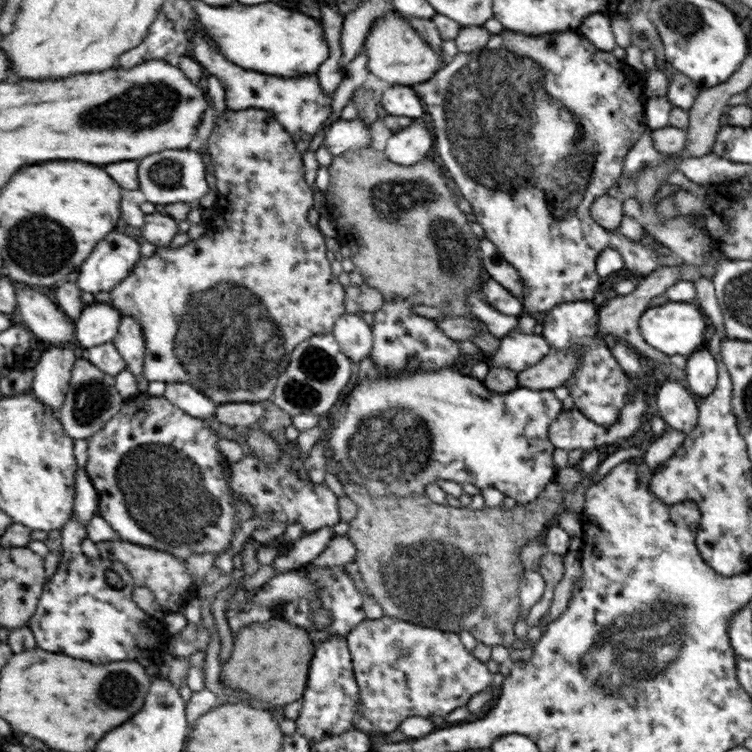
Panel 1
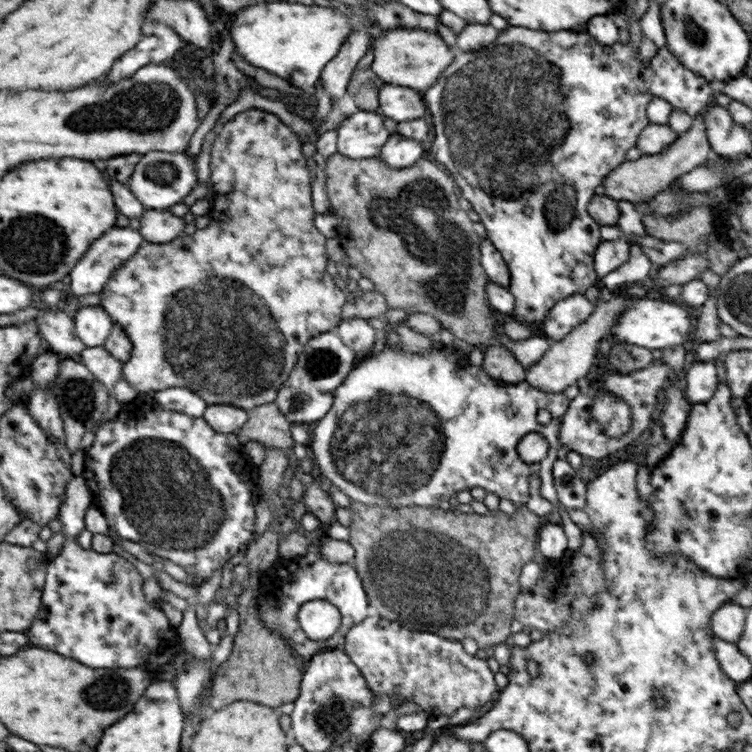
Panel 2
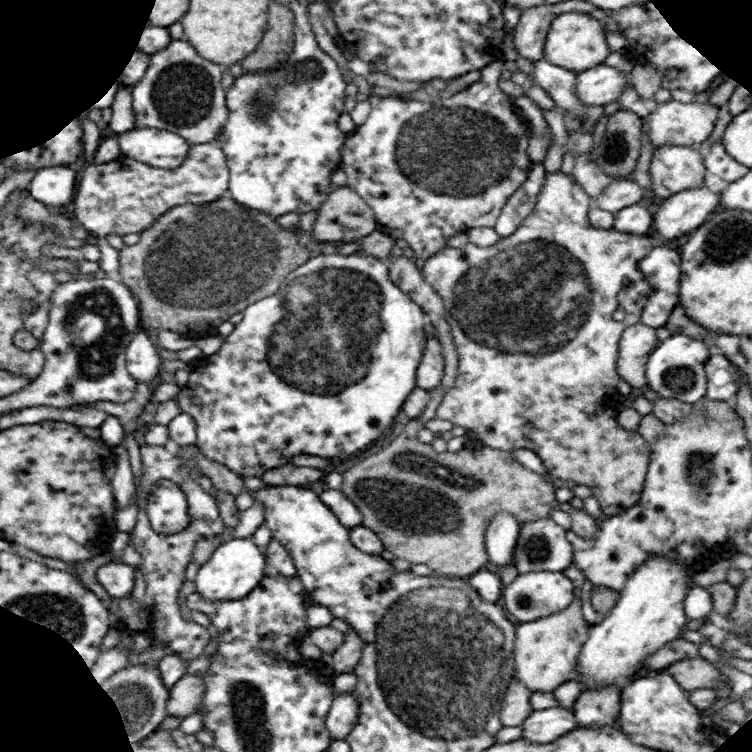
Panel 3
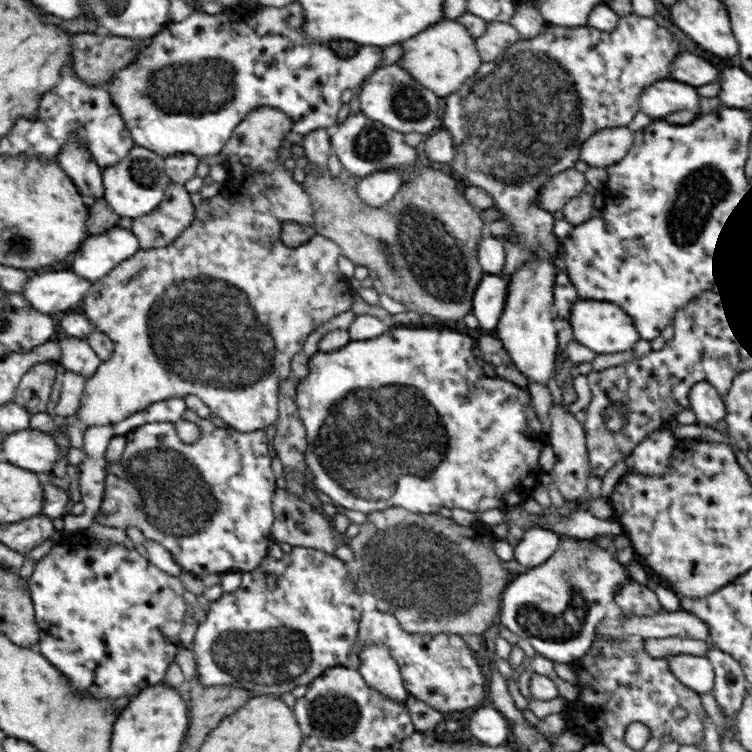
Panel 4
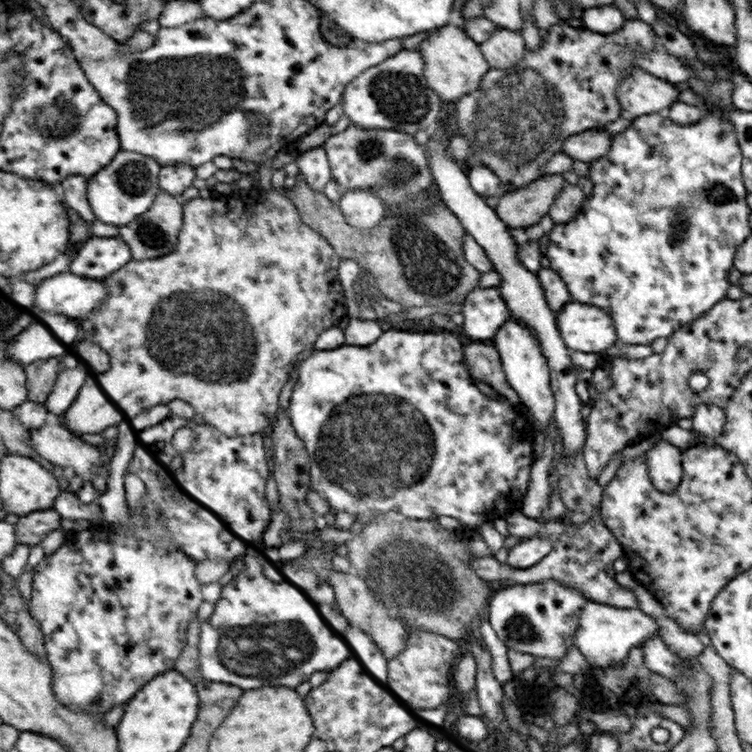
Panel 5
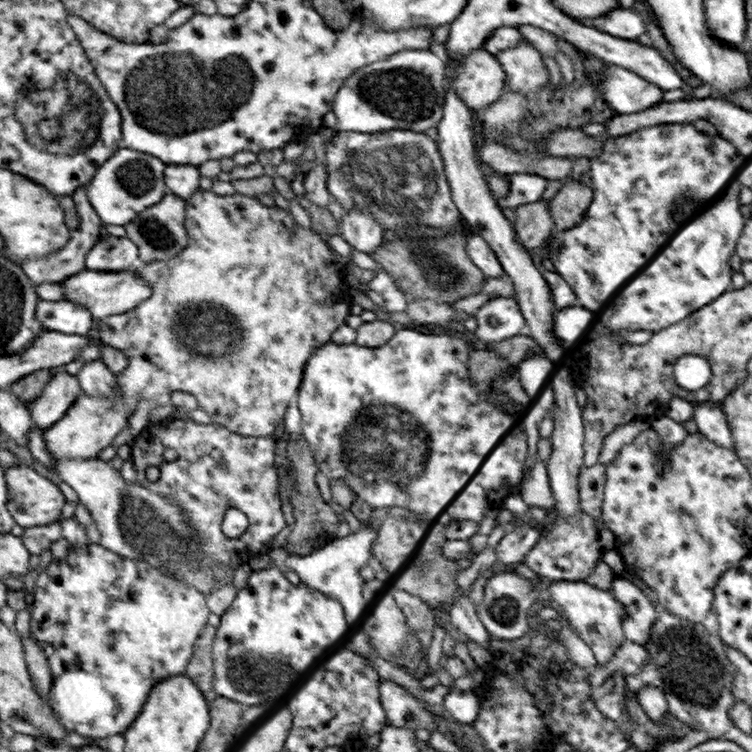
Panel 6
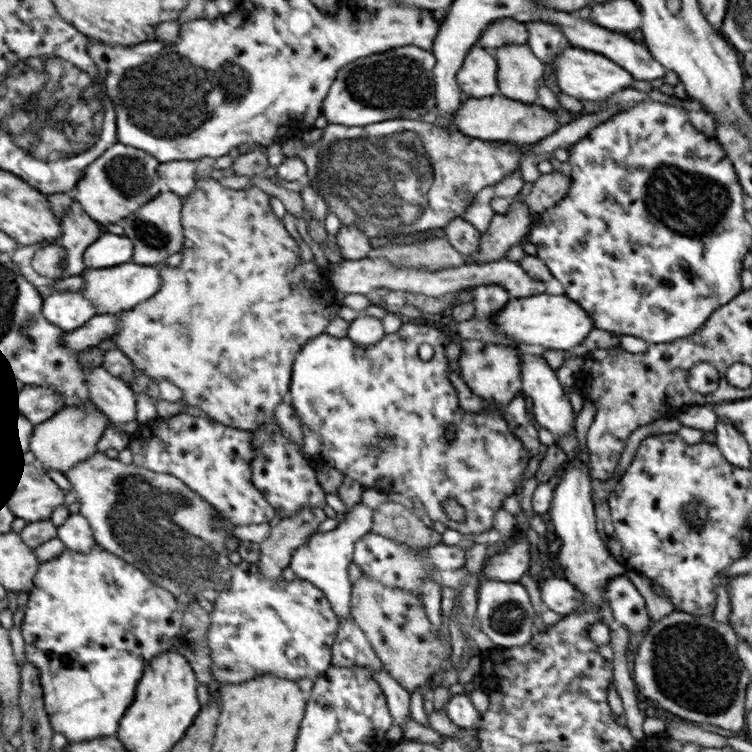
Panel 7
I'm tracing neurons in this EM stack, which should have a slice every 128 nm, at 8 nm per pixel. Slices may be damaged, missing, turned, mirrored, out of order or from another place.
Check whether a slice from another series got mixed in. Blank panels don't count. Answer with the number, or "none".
none

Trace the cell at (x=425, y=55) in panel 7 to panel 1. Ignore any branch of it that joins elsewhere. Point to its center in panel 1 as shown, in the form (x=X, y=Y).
(x=401, y=101)

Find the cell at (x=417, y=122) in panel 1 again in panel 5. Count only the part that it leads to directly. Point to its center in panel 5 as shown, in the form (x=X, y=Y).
(x=362, y=209)

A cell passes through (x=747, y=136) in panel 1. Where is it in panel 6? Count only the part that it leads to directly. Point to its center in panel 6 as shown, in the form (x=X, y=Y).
(x=627, y=93)

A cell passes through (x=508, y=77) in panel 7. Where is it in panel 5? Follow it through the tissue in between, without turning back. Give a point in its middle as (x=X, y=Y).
(x=505, y=48)

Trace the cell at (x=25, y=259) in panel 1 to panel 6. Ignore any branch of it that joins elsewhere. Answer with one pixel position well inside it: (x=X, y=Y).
(x=32, y=222)

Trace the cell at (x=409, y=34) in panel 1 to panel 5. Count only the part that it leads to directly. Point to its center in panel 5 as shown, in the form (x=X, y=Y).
(x=454, y=65)

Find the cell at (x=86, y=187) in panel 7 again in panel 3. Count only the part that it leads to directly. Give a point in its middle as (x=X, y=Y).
(x=673, y=368)

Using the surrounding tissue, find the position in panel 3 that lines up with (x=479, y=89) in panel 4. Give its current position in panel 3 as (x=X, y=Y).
(x=489, y=659)

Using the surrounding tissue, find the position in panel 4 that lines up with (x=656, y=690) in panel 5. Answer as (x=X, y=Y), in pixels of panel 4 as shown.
(x=662, y=683)

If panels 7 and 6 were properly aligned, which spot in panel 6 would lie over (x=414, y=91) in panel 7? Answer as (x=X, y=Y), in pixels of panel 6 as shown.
(x=420, y=97)

